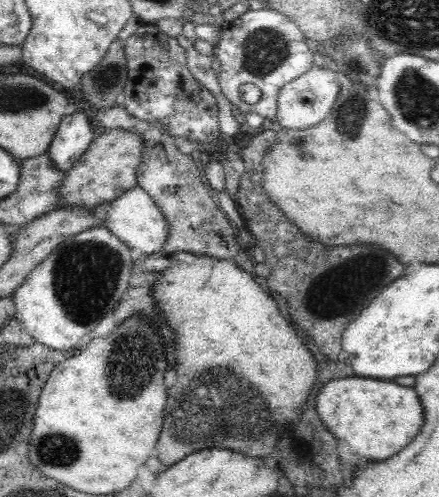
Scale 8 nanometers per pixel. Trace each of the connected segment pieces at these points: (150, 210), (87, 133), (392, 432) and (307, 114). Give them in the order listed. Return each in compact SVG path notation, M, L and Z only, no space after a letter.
M138 185L110 201L104 223L105 227L130 250L140 250L142 254L158 252L167 241L169 229L162 213L157 204L154 204L152 197Z
M82 111L66 115L46 153L54 168L66 172L80 160L94 140L94 131Z
M372 377L340 378L330 380L320 387L315 398L315 407L325 427L337 438L344 440L352 452L368 460L386 460L400 452L420 430L422 426L422 404L411 384L398 382L380 382Z
M314 65L308 72L306 72L306 74L300 76L296 80L292 80L292 82L280 89L278 94L277 112L274 120L280 122L280 126L284 128L294 130L310 129L315 124L322 122L322 120L328 116L328 113L332 110L332 107L336 102L340 88L340 75L337 72L330 70L324 65L323 67Z

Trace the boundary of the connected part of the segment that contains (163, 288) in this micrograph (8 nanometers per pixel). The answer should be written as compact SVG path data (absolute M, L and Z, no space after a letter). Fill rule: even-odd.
M202 254L202 256L196 256L196 259L191 263L172 260L172 264L160 274L158 282L152 286L152 298L154 298L154 306L158 308L158 314L172 328L174 344L176 344L174 346L176 374L178 374L176 384L167 388L163 425L154 450L161 464L166 468L176 464L176 462L186 458L193 452L209 448L232 449L232 451L240 452L246 456L264 458L272 462L270 458L266 458L266 454L271 454L272 450L274 450L274 444L278 444L278 432L282 432L282 428L286 428L286 424L290 424L294 418L298 418L300 408L302 408L304 400L310 394L312 382L317 377L317 362L315 361L315 356L312 356L312 350L298 340L294 328L290 328L288 322L284 320L284 316L278 312L273 294L268 290L262 289L253 279L253 275L242 270L234 261L218 260Z

